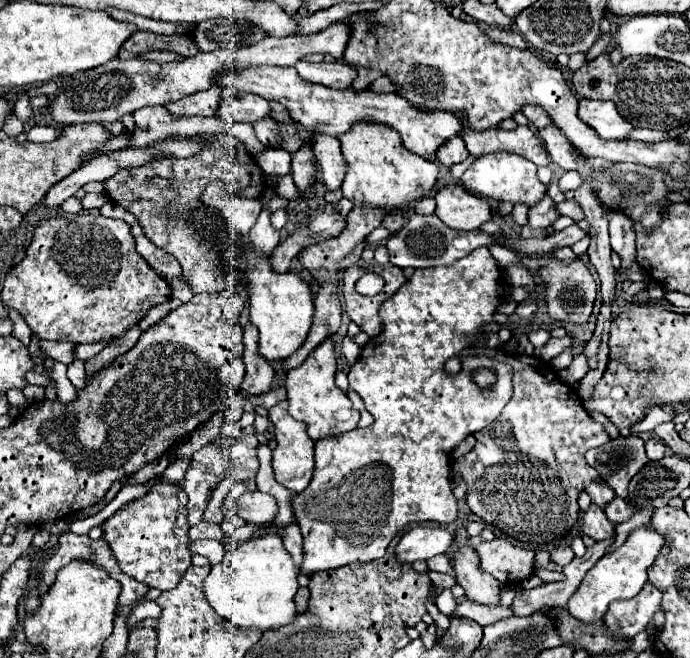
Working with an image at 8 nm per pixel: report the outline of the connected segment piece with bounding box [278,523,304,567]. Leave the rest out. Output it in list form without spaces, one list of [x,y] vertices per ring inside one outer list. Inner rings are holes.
[[[290,523],[286,529],[280,529],[278,533],[280,533],[282,541],[284,541],[286,551],[292,555],[296,567],[300,567],[300,561],[304,561],[304,557],[302,557],[302,533],[300,533],[300,527],[296,523]]]

